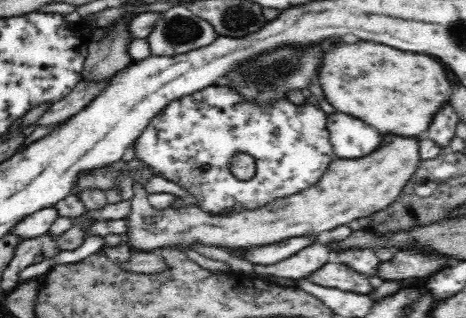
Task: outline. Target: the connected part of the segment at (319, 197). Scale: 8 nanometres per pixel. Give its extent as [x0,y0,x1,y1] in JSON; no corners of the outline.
[125,134,422,252]

